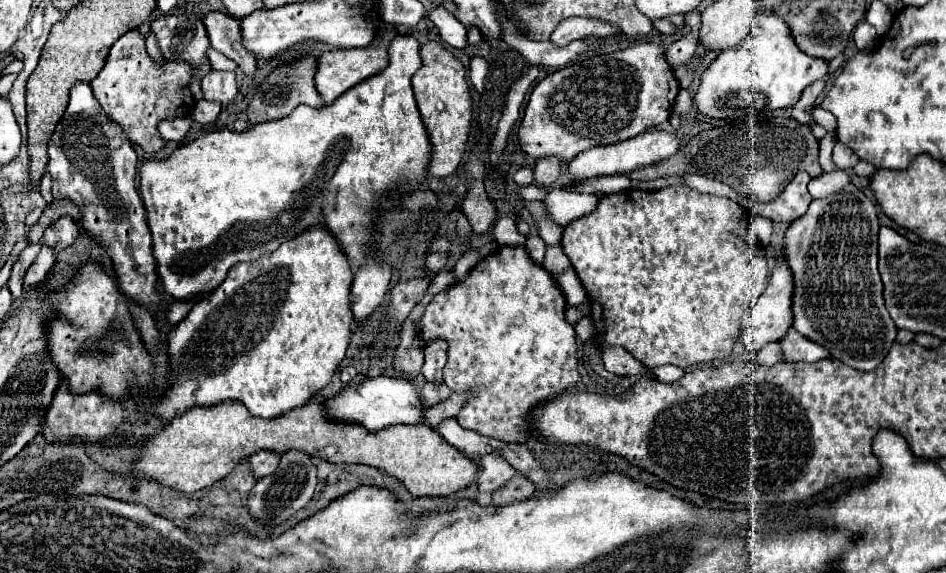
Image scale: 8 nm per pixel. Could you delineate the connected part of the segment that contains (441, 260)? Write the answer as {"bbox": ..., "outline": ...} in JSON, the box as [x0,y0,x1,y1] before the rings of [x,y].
{"bbox":[425,254,445,272],"outline":[[[429,254],[425,256],[425,268],[431,272],[439,272],[445,268],[445,256],[443,254]]]}

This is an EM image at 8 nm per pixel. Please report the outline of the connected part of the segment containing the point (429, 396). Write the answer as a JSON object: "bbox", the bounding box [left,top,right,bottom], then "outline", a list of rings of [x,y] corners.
{"bbox":[419,382,451,408],"outline":[[[425,382],[419,388],[419,402],[423,408],[435,406],[439,402],[439,398],[447,400],[447,396],[451,396],[451,390],[445,384],[437,384],[437,382]]]}

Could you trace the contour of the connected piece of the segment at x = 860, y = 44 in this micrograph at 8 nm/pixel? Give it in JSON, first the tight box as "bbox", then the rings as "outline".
{"bbox":[853,21,875,50],"outline":[[[863,21],[855,28],[853,40],[855,40],[855,46],[857,46],[859,50],[863,50],[865,46],[869,46],[869,44],[875,40],[875,30],[873,30],[866,21]]]}

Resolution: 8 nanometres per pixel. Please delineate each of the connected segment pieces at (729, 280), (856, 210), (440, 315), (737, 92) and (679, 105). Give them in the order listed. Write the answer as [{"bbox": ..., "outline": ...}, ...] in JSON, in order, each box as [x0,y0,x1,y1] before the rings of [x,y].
[{"bbox":[561,186,769,368],"outline":[[[671,186],[663,190],[653,190],[653,192],[643,192],[643,190],[625,190],[619,194],[605,194],[597,208],[573,220],[563,228],[563,238],[561,238],[561,248],[565,256],[571,260],[571,266],[575,268],[579,280],[583,282],[583,288],[589,296],[591,302],[591,320],[595,324],[595,342],[599,346],[599,352],[603,352],[609,346],[621,346],[627,352],[631,352],[635,358],[639,358],[645,366],[663,366],[663,364],[673,364],[679,368],[691,368],[697,364],[707,364],[713,360],[723,360],[731,354],[733,344],[741,338],[741,322],[743,316],[753,308],[757,298],[765,292],[767,278],[769,278],[769,268],[765,260],[765,248],[761,246],[759,240],[751,240],[751,258],[741,258],[745,246],[741,240],[741,224],[747,216],[747,210],[739,206],[737,202],[729,198],[719,198],[711,194],[699,194],[697,190],[689,186]]]},{"bbox":[783,184,897,372],"outline":[[[853,184],[847,186],[849,188],[839,194],[811,202],[809,210],[789,226],[783,252],[795,276],[793,328],[805,338],[829,348],[829,354],[835,360],[841,360],[861,372],[869,372],[875,370],[887,356],[885,346],[889,352],[895,344],[897,326],[883,304],[883,284],[877,270],[879,220],[875,204]]]},{"bbox":[419,246,581,444],"outline":[[[499,246],[479,260],[463,282],[455,282],[427,304],[419,322],[419,334],[425,346],[435,340],[447,342],[445,384],[453,392],[469,392],[457,414],[457,422],[463,428],[489,438],[525,444],[527,438],[531,438],[529,414],[533,408],[581,382],[577,372],[575,330],[565,322],[565,308],[565,298],[553,276],[535,264],[523,246]]]},{"bbox":[695,12,827,120],"outline":[[[773,12],[757,14],[753,30],[739,46],[721,52],[701,74],[701,86],[695,94],[695,108],[711,118],[735,120],[755,110],[777,110],[795,106],[801,92],[827,74],[827,62],[809,58],[801,52],[785,22]]]},{"bbox":[673,90,693,116],"outline":[[[679,90],[675,106],[673,106],[673,112],[679,114],[679,116],[687,116],[691,110],[693,110],[693,98],[691,98],[691,94],[687,90]]]}]

